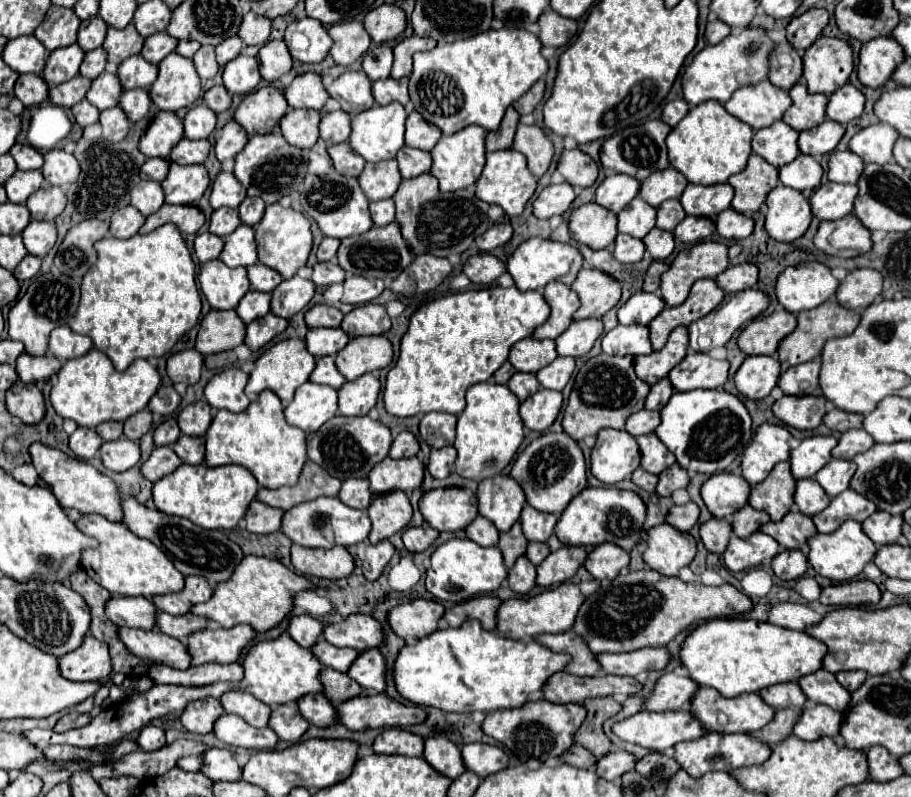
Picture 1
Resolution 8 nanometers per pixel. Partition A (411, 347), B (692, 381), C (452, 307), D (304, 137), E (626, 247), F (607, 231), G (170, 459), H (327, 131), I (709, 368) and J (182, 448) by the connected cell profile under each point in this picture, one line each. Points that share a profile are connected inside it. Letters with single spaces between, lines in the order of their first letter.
A C
B I
D
E
F
G
H
J

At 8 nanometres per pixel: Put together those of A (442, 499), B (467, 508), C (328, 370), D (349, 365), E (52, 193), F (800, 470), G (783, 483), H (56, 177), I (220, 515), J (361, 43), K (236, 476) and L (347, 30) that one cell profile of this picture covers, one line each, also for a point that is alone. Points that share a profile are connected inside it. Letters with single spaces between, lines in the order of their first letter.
A B
C
D
E
F
G
H
I K
J L

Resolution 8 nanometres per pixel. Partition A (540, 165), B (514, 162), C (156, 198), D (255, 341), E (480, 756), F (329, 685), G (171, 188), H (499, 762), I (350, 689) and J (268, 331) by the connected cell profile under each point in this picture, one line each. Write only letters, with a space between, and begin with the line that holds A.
A
B
C
D J
E H
F I
G

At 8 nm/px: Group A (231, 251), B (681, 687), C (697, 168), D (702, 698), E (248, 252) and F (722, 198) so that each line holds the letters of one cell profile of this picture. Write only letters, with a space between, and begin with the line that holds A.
A E
B
C
D
F

